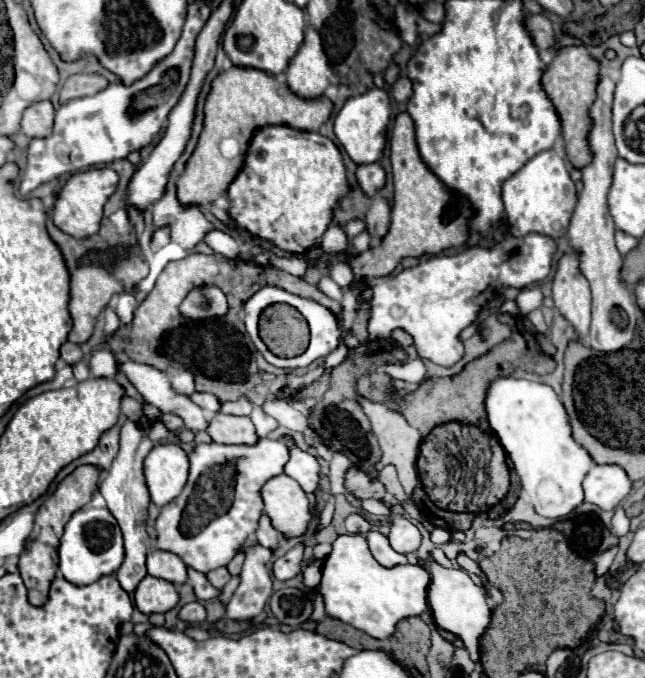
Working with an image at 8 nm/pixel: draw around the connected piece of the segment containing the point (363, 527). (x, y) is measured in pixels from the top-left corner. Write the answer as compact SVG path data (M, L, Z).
M354 513L346 519L346 531L352 535L366 535L370 529L372 529L372 525L358 513Z

